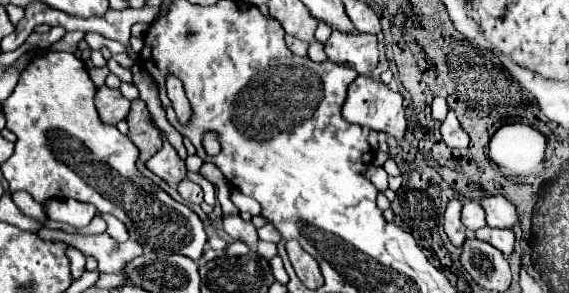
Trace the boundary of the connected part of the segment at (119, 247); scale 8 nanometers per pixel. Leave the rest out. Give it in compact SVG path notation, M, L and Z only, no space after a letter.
M42 227L37 235L45 240L69 242L71 246L79 248L85 256L95 256L101 272L123 272L125 264L129 264L133 258L141 256L143 252L143 248L139 244L133 244L131 240L117 244L105 234L83 236L77 232L64 232Z

